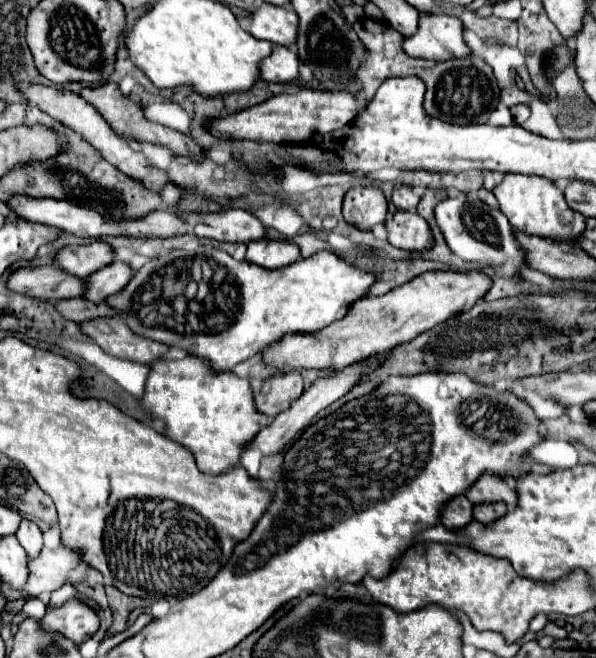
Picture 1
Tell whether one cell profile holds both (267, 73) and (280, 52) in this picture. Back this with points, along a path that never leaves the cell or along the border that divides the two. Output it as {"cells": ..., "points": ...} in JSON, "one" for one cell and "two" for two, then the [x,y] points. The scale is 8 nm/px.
{"cells":"one","points":[[270,72],[281,69]]}

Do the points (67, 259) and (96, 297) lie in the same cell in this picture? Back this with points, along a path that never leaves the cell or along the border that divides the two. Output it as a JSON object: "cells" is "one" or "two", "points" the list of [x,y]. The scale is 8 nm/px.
{"cells":"two","points":[[86,280],[91,275],[93,275],[95,271],[98,271],[99,269],[102,269],[103,267],[110,265],[114,260]]}

